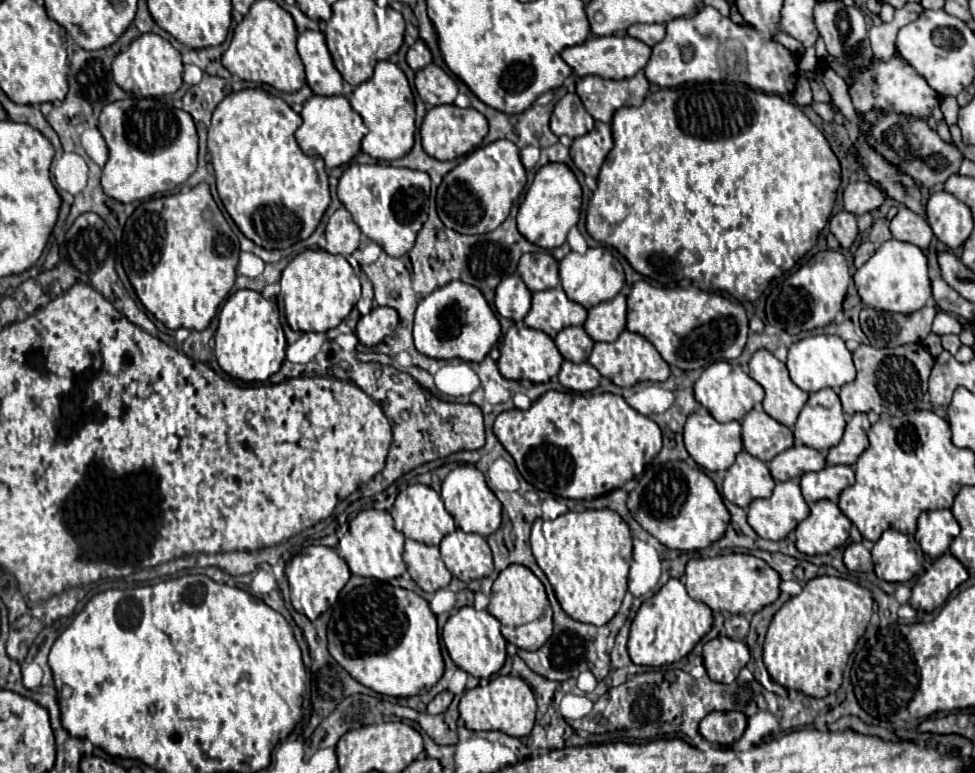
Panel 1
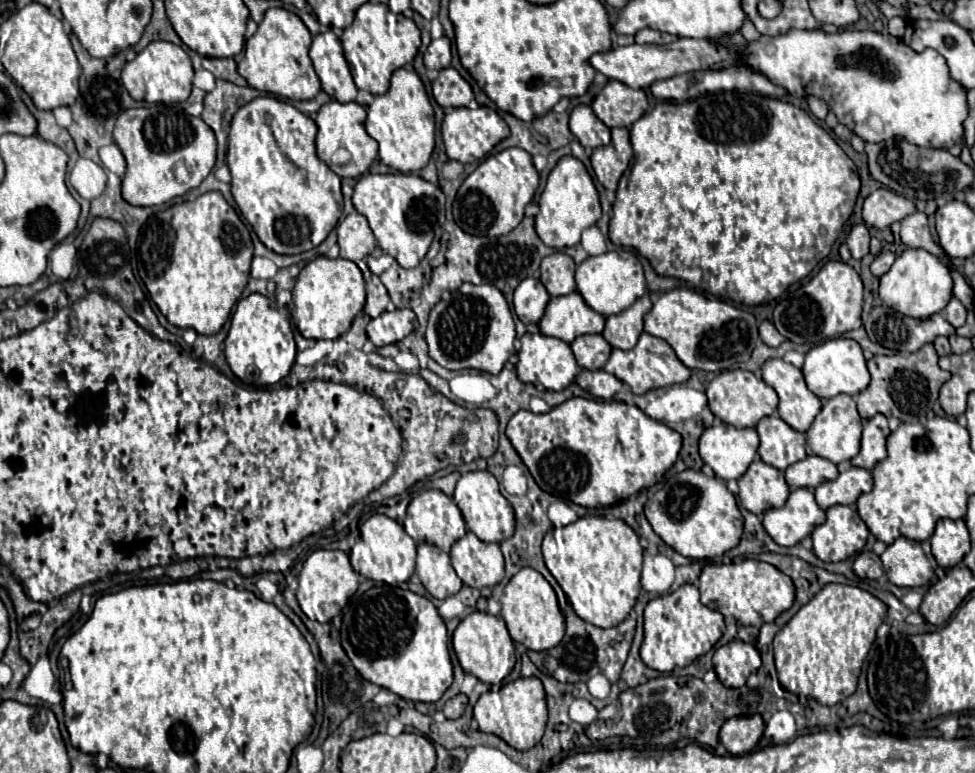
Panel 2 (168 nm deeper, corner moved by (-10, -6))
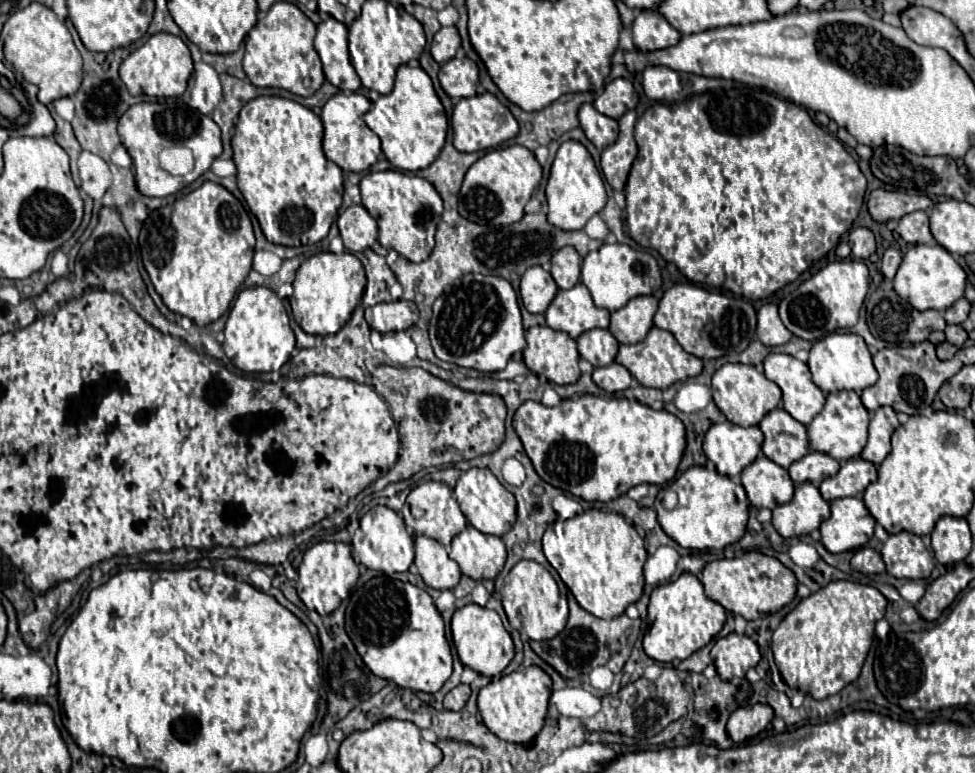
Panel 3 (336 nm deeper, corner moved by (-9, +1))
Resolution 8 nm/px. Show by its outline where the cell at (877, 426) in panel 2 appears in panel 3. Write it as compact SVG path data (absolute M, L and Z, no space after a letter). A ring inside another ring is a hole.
M879 407L871 415L869 423L869 441L861 453L865 461L879 465L891 451L891 435L899 427L897 413L891 407Z

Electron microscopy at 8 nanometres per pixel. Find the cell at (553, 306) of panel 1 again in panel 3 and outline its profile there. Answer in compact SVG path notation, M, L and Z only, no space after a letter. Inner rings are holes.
M577 283L573 289L559 291L545 313L551 329L563 331L573 339L595 327L607 329L609 317L611 313L607 309L595 307L591 293L583 283Z

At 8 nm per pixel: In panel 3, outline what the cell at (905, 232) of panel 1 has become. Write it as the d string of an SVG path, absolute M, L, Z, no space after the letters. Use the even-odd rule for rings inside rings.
M915 211L905 217L901 217L897 233L907 241L907 243L925 243L933 241L933 235L929 231L929 217L925 211Z

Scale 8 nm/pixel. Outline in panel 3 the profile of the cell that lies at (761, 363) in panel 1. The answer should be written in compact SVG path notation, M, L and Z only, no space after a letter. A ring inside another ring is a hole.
M769 353L765 359L765 375L777 383L783 391L783 409L809 425L813 417L823 409L825 395L811 381L807 363L785 353Z

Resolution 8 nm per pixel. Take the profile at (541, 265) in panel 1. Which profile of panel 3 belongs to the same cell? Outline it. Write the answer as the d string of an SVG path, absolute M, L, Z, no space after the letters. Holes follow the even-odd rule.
M563 247L551 259L551 275L559 289L571 289L581 277L581 257L573 247Z

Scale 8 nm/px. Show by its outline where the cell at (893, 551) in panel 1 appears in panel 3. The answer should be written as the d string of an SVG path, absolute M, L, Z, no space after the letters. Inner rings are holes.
M901 531L889 535L881 549L887 573L899 579L927 579L933 571L933 559L919 535Z

